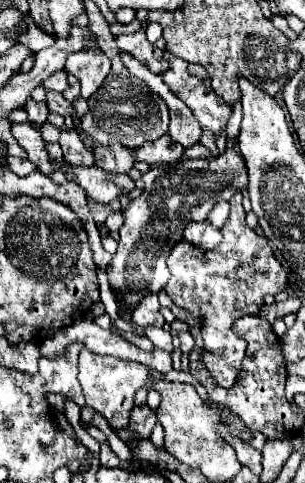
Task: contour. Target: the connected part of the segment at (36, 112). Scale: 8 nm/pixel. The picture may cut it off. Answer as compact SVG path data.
M31 98L31 100L27 100L24 109L28 114L28 120L30 122L42 125L48 118L49 109L44 102L36 102Z

